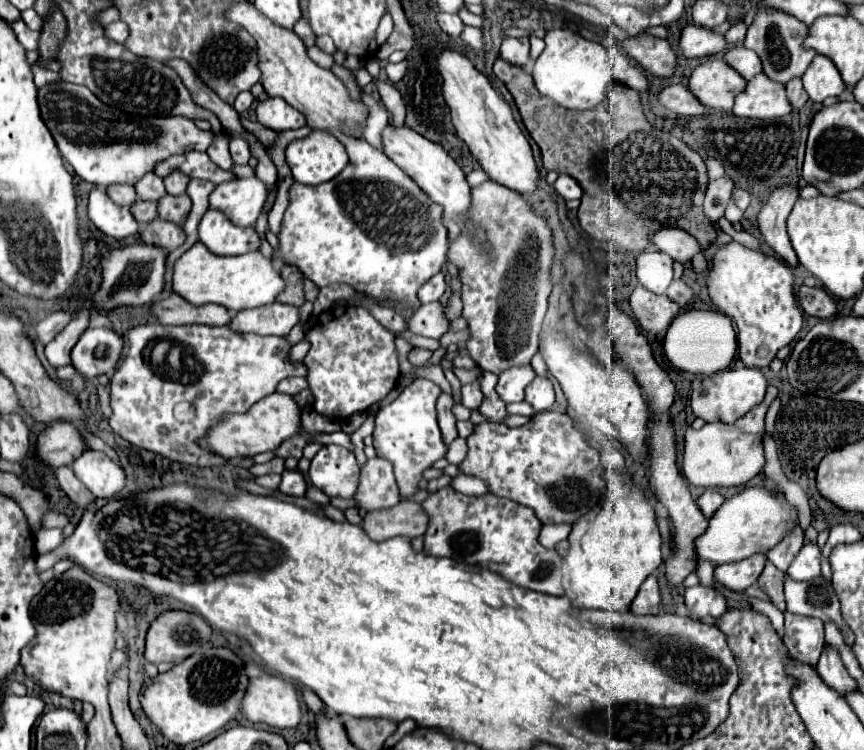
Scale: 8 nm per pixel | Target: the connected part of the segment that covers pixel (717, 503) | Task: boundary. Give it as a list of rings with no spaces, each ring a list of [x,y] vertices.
[[[706,490],[700,498],[698,498],[698,508],[702,510],[702,514],[710,520],[714,516],[714,512],[722,506],[724,502],[724,496],[716,490]]]

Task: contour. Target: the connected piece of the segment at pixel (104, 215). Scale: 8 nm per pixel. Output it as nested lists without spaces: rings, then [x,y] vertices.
[[[96,186],[90,192],[90,204],[88,204],[88,216],[100,228],[104,234],[122,240],[138,232],[138,222],[134,220],[130,208],[116,206],[108,194],[106,188]]]

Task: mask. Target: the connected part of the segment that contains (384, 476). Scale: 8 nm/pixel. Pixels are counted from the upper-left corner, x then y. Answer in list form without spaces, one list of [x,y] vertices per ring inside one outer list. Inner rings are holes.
[[[378,456],[366,460],[366,464],[360,468],[360,484],[354,494],[354,500],[356,508],[366,512],[392,508],[400,502],[392,464],[388,460]]]

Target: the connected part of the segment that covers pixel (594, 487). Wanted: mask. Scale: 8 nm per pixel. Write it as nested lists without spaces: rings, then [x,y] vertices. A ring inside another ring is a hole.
[[[538,412],[520,428],[510,428],[502,424],[482,422],[474,426],[474,432],[468,436],[468,456],[460,464],[462,472],[478,476],[488,482],[492,492],[502,498],[510,498],[518,504],[524,504],[534,510],[536,518],[542,524],[574,524],[598,504],[598,494],[604,500],[606,480],[604,464],[598,446],[592,446],[588,436],[576,426],[568,414],[560,412]]]

